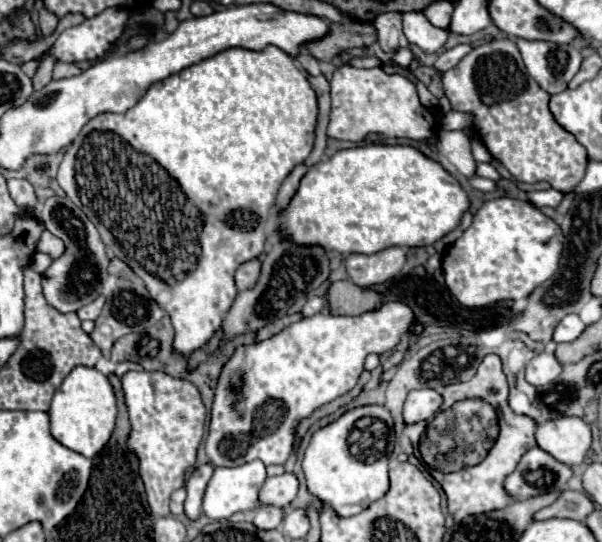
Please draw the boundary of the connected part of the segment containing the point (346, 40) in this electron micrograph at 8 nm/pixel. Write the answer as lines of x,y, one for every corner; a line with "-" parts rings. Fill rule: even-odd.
330,23
328,33
322,39
310,41
304,49
318,61
330,63
340,51
350,47
368,47
376,43
376,29
362,23

